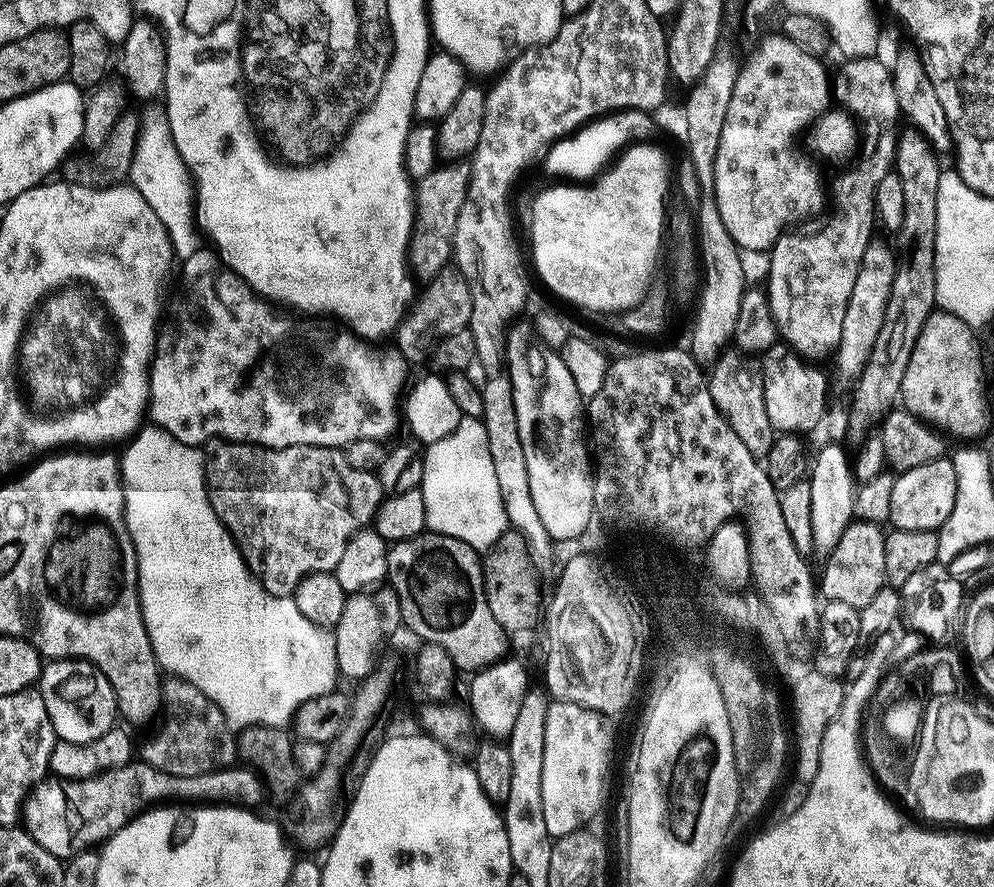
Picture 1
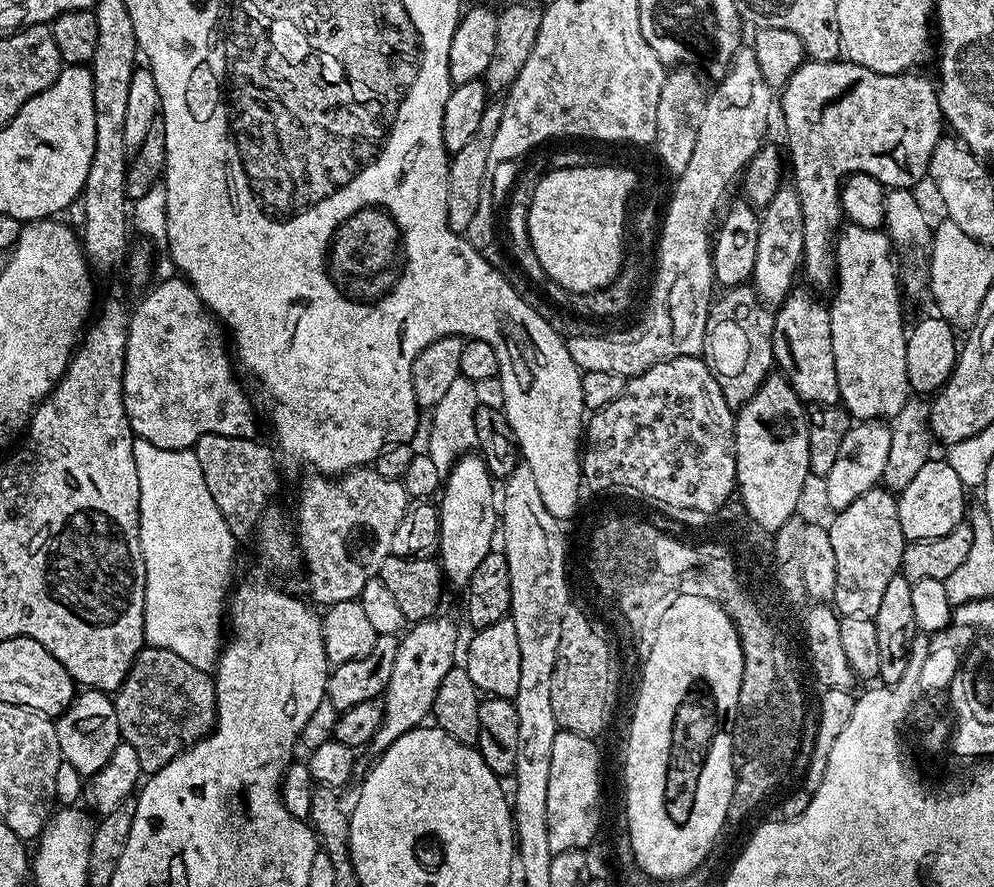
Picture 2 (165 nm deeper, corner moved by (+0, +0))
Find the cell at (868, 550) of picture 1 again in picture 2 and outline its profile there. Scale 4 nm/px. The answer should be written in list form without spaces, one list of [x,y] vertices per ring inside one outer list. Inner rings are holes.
[[[883,494],[862,498],[845,516],[837,519],[832,529],[834,562],[838,569],[838,586],[830,598],[837,617],[866,618],[878,614],[890,586],[900,579],[902,550],[908,539],[902,534],[902,518],[897,501]]]

